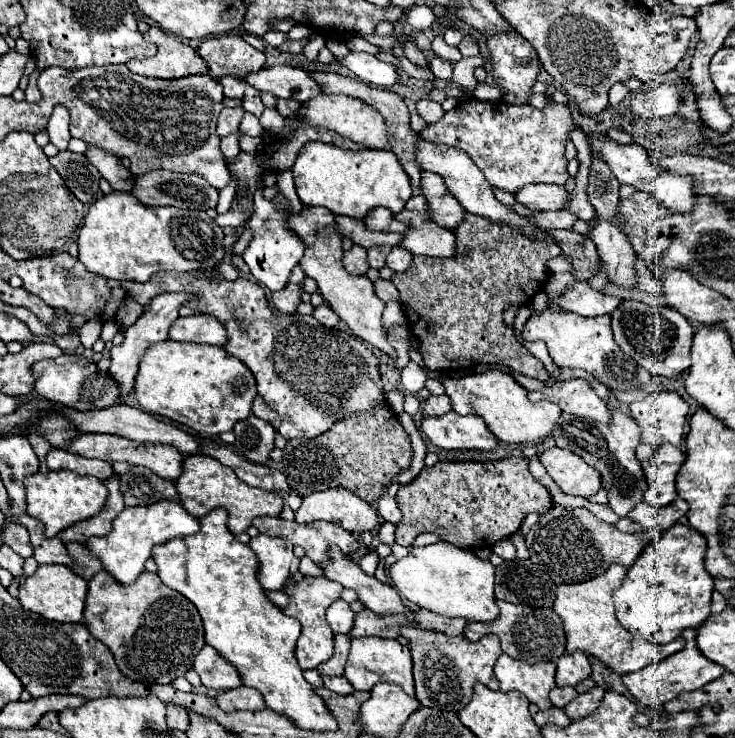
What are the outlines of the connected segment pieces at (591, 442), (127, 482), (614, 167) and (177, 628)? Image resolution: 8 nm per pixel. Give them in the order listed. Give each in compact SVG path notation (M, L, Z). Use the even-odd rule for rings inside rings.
M615 410L611 426L603 426L595 420L577 418L571 414L561 414L553 430L553 440L557 446L567 448L591 464L603 480L603 488L609 492L609 506L617 516L627 516L635 504L639 504L647 492L647 480L641 470L641 462L635 456L637 446L641 444L641 430L635 426L633 418Z
M133 466L119 476L125 506L153 504L157 500L179 500L179 492L171 480L165 480L145 466Z
M595 136L595 138L587 138L589 144L591 144L591 152L593 154L599 154L599 158L603 162L609 164L611 172L615 174L615 178L621 182L621 184L629 184L629 186L635 186L637 190L641 192L649 192L651 196L655 196L665 208L673 210L673 212L681 212L681 214L689 214L693 210L693 204L697 202L699 194L695 192L695 178L691 174L687 176L681 176L681 174L675 174L671 170L661 170L657 168L647 150L643 146L637 146L637 144L613 144L607 136Z
M101 570L89 580L85 602L85 622L95 638L99 638L115 656L119 670L131 680L143 684L171 684L193 666L193 658L205 646L203 622L197 608L179 592L167 588L155 572L143 572L131 586L119 584L107 570Z

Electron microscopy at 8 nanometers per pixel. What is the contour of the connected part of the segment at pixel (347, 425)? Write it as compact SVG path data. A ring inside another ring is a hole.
M383 406L367 414L351 414L323 436L303 440L295 438L283 448L283 474L287 476L291 492L305 498L311 492L347 488L369 504L375 504L383 490L395 480L397 474L405 472L411 464L413 448L409 434L391 408Z

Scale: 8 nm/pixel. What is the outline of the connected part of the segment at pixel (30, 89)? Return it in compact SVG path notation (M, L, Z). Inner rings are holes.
M35 70L29 75L29 86L27 86L27 92L25 92L25 100L27 102L39 102L41 100L41 92L37 88L37 79L39 72Z

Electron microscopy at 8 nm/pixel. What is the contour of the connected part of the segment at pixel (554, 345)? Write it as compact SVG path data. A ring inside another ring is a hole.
M545 310L543 314L529 318L523 330L523 340L543 340L557 366L581 368L589 372L593 378L597 378L601 384L605 384L609 390L619 390L619 392L633 390L641 384L647 384L651 376L647 374L647 370L633 364L633 358L629 358L627 354L623 354L623 350L619 350L619 346L613 340L611 318L607 314L585 318L573 312Z

